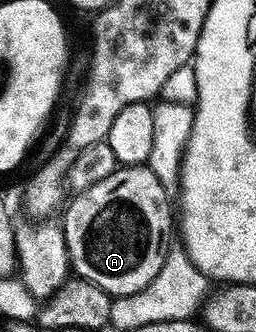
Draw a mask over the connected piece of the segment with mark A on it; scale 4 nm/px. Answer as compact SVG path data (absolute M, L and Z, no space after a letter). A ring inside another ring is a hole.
M130 164L127 166L118 166L108 177L101 181L94 182L89 188L81 191L79 194L73 195L72 201L67 201L66 207L63 209L64 222L62 221L62 229L64 231L65 245L68 247L68 262L71 271L75 273L81 280L88 280L92 284L97 284L103 292L115 298L117 296L125 296L126 294L134 294L138 290L142 290L154 278L154 274L158 274L158 270L162 270L162 262L168 256L172 240L172 228L174 232L174 208L168 205L169 189L162 186L162 182L151 170L143 164Z

